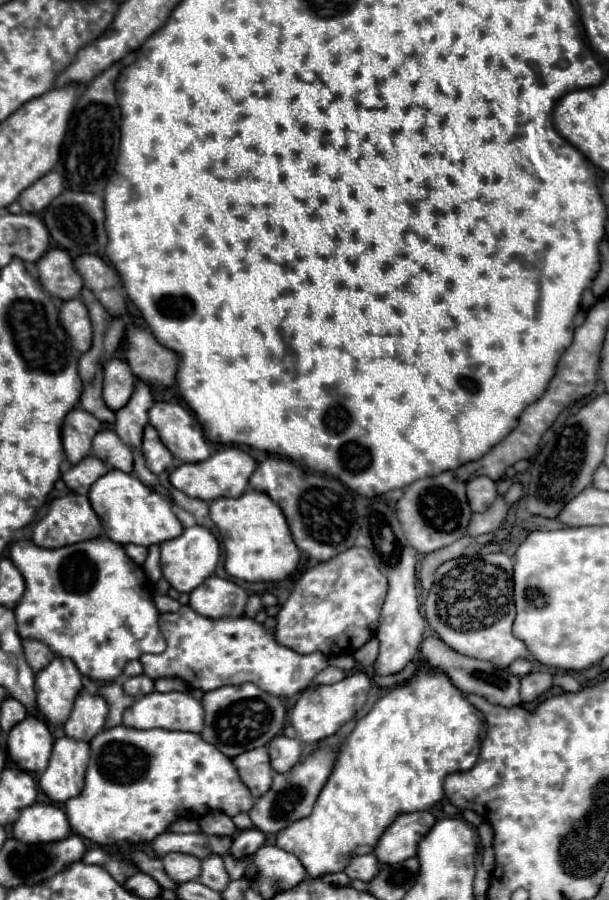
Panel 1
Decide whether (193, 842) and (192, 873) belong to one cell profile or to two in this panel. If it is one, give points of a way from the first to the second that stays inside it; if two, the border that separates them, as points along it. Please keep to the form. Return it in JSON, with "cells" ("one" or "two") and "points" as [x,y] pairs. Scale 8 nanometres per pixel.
{"cells":"two","points":[[161,860],[163,855],[166,855],[170,852],[186,853],[187,855],[194,855],[195,857],[198,857],[200,860],[202,860]]}

